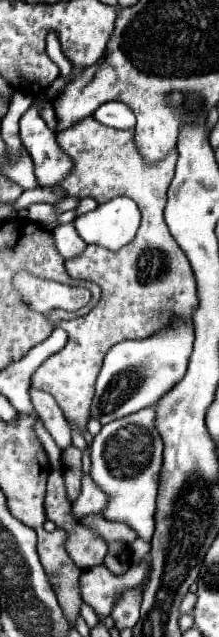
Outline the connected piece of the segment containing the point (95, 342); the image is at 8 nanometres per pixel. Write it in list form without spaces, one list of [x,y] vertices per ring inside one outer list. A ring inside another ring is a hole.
[[[87,117],[59,133],[57,141],[63,153],[73,161],[69,177],[59,185],[65,191],[65,197],[93,197],[98,204],[103,204],[113,197],[125,195],[137,203],[143,215],[135,239],[121,247],[119,253],[111,253],[99,245],[89,245],[81,257],[65,261],[71,277],[95,281],[103,289],[103,295],[87,315],[59,323],[67,331],[69,341],[33,375],[33,387],[51,393],[65,419],[71,425],[85,429],[91,419],[89,407],[93,399],[93,385],[109,347],[125,339],[151,337],[173,319],[191,319],[199,299],[189,259],[171,237],[163,219],[163,205],[167,203],[167,189],[175,173],[177,149],[171,149],[167,157],[157,163],[147,163],[135,145],[135,129],[111,129],[93,117]]]

